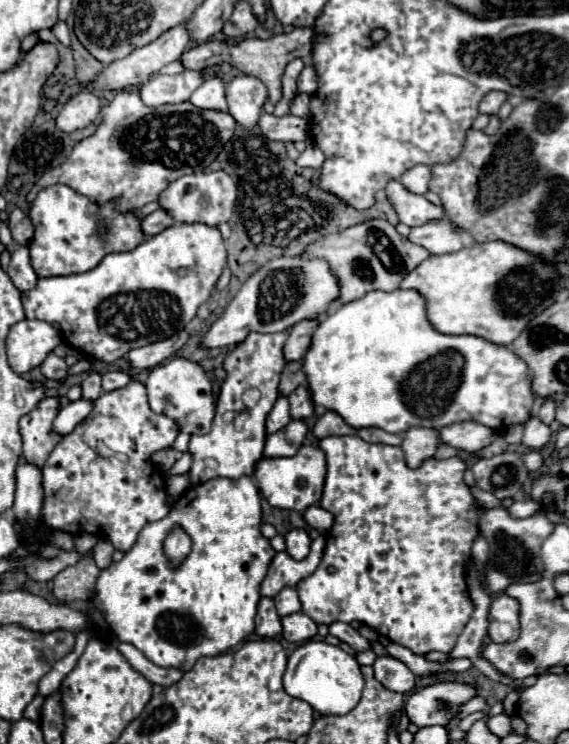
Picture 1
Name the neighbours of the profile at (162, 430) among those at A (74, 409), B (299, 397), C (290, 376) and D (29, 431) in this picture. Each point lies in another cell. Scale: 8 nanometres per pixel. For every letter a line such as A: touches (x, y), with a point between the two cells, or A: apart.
A: touches (80, 422)
B: apart
C: apart
D: touches (50, 452)

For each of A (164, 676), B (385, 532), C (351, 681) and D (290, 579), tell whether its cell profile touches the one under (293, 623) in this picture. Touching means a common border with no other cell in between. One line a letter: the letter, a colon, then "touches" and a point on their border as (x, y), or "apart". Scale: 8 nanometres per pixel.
A: apart
B: touches (309, 616)
C: touches (307, 640)
D: apart

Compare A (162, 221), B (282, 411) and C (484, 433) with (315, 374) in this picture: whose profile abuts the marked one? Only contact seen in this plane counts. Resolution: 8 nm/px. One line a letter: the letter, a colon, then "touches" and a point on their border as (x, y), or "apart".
A: apart
B: apart
C: touches (469, 420)

